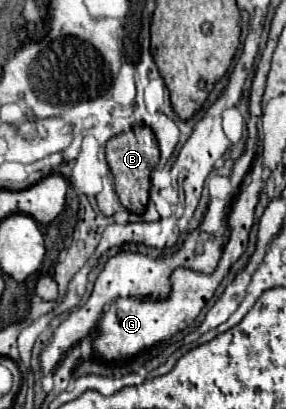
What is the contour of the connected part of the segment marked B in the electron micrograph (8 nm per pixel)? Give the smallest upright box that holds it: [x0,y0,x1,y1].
[105,127,160,213]

